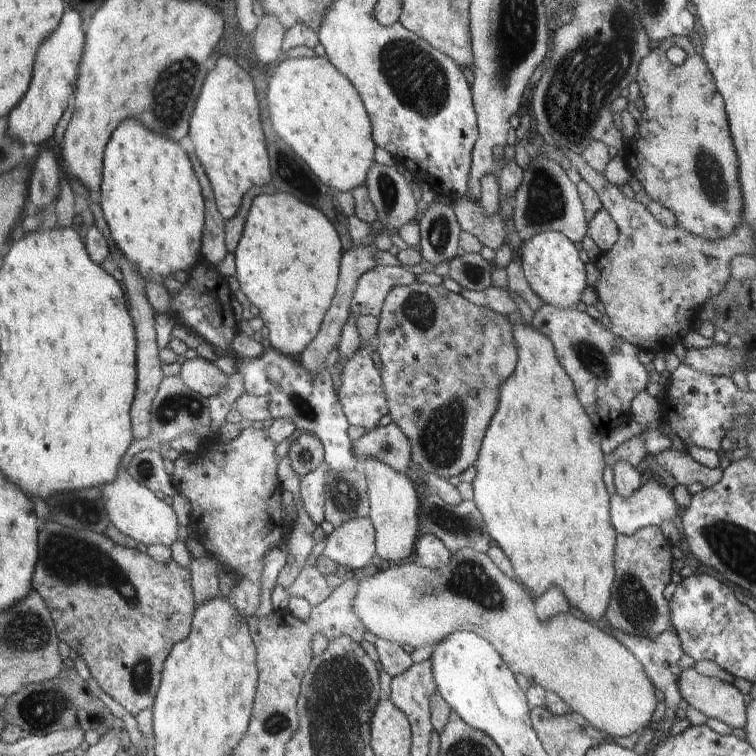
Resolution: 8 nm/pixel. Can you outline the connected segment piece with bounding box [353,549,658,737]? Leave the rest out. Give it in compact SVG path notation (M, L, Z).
M462 549L458 552L451 553L450 560L447 565L444 565L441 569L433 571L428 567L418 565L418 562L405 563L400 565L391 566L387 570L379 570L374 576L369 579L362 579L359 582L356 596L353 600L353 611L355 615L360 619L360 622L366 627L369 637L381 638L389 640L390 642L399 644L401 647L412 646L412 648L422 648L426 645L438 645L445 638L448 638L453 633L458 631L470 631L481 636L484 640L487 640L495 649L496 652L502 657L502 660L509 666L509 669L514 674L523 674L528 678L532 684L540 684L546 691L552 691L556 693L572 711L577 712L580 716L583 716L596 730L602 731L605 734L614 736L630 736L634 732L641 730L642 726L646 726L650 720L652 713L656 709L658 703L655 697L655 688L652 683L649 682L646 676L644 667L640 664L640 661L630 652L617 638L614 638L611 634L603 632L594 624L586 622L576 618L570 612L560 613L553 616L547 621L541 622L537 617L534 609L534 596L522 586L518 581L508 578L497 566L490 560L487 554L475 551L474 549Z

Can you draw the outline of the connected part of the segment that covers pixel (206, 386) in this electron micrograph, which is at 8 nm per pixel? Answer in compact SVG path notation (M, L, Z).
M203 357L186 359L179 375L188 388L206 398L219 395L229 384L229 376Z

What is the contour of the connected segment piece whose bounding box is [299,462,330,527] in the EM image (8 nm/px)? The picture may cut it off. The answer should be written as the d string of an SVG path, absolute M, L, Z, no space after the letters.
M326 462L317 466L312 472L301 477L299 489L301 493L301 504L308 516L320 527L324 522L324 485L325 478L330 470Z

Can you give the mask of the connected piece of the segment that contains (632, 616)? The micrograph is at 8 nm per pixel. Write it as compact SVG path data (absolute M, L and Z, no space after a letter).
M660 527L639 528L632 536L618 534L615 538L615 577L610 589L610 600L606 607L606 618L612 627L634 636L654 638L666 629L673 630L670 620L669 602L664 598L664 588L670 583L672 576L672 547L670 539L662 535Z

